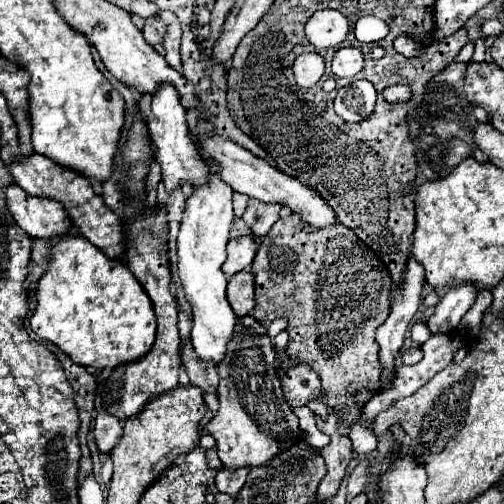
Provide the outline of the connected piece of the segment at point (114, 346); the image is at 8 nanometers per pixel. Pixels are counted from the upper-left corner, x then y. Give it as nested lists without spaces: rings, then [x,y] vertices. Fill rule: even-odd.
[[[83,235],[59,239],[51,253],[49,269],[37,287],[37,309],[31,317],[31,329],[83,367],[115,369],[145,357],[153,347],[157,323],[151,299],[129,267],[107,259]]]

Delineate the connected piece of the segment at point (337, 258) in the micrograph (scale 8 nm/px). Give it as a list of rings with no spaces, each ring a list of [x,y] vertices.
[[[297,213],[279,219],[271,231],[261,239],[257,255],[251,263],[251,271],[255,277],[255,309],[253,317],[265,327],[275,317],[285,317],[289,321],[289,359],[293,363],[309,363],[319,375],[323,383],[325,395],[321,401],[331,409],[337,407],[341,419],[329,411],[327,419],[317,417],[317,427],[331,437],[331,443],[321,449],[321,457],[327,463],[327,475],[317,487],[317,501],[331,501],[339,485],[347,473],[347,465],[351,461],[351,439],[337,435],[337,423],[351,423],[361,415],[363,403],[369,401],[381,389],[381,363],[379,363],[379,347],[375,341],[377,327],[387,319],[391,307],[391,277],[387,267],[379,261],[379,257],[345,225],[335,223],[323,229],[309,227],[301,221]]]

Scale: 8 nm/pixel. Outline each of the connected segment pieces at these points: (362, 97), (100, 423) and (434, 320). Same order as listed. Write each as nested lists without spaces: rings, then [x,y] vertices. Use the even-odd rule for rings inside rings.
[[[356,80],[337,91],[335,113],[349,123],[367,119],[374,110],[377,92],[367,80]]]
[[[99,411],[97,415],[97,421],[95,421],[95,443],[97,443],[97,449],[105,455],[109,455],[113,451],[113,447],[119,443],[121,439],[121,433],[123,433],[123,423],[113,419],[111,415],[105,415],[103,411]]]
[[[463,283],[461,287],[451,287],[435,307],[435,313],[427,319],[427,327],[431,335],[457,331],[459,321],[475,303],[475,297],[477,297],[477,289],[473,285]]]

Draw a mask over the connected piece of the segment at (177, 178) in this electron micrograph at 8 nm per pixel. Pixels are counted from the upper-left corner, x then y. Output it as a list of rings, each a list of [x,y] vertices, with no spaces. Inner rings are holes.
[[[161,87],[161,91],[153,95],[153,109],[147,119],[147,127],[155,149],[155,161],[161,165],[163,183],[169,193],[185,183],[189,183],[191,187],[201,187],[209,181],[209,167],[197,153],[185,115],[187,111],[181,107],[181,101],[177,99],[177,91],[173,91],[173,87]]]

